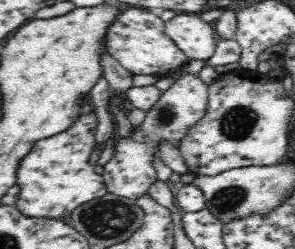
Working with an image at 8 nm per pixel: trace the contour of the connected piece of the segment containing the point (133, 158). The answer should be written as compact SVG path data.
M182 73L179 79L161 94L160 100L147 112L145 121L139 127L135 127L130 137L116 137L112 142L115 154L113 159L103 166L102 173L106 191L135 200L146 194L148 188L158 180L153 161L154 157L160 157L159 143L168 140L177 147L180 139L190 129L190 125L198 123L202 116L206 115L208 101L209 85L199 74Z

